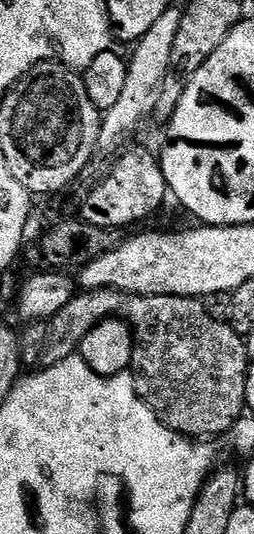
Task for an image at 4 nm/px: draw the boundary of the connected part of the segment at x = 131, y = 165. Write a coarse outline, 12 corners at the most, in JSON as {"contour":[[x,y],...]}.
{"contour":[[158,154],[125,162],[90,195],[80,220],[125,231],[170,191]]}

